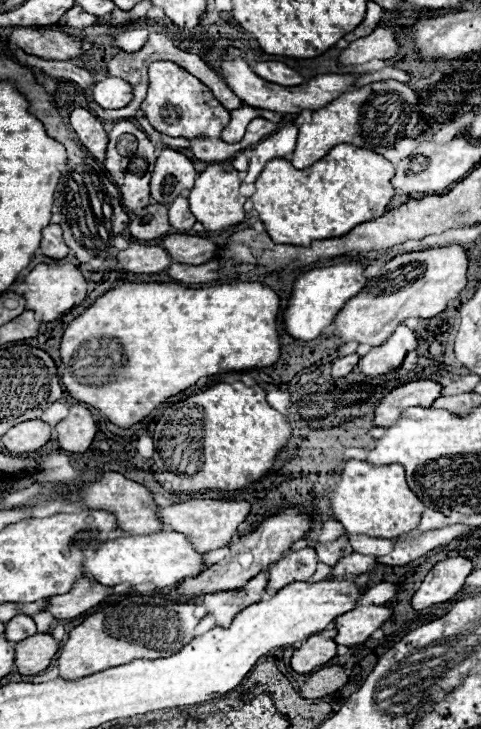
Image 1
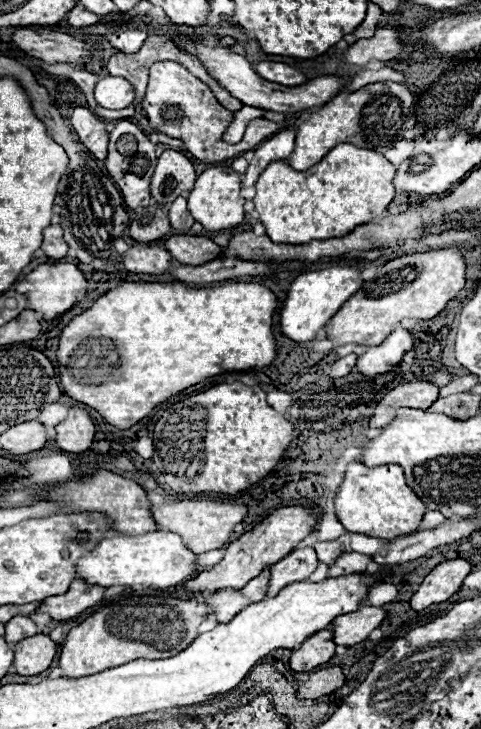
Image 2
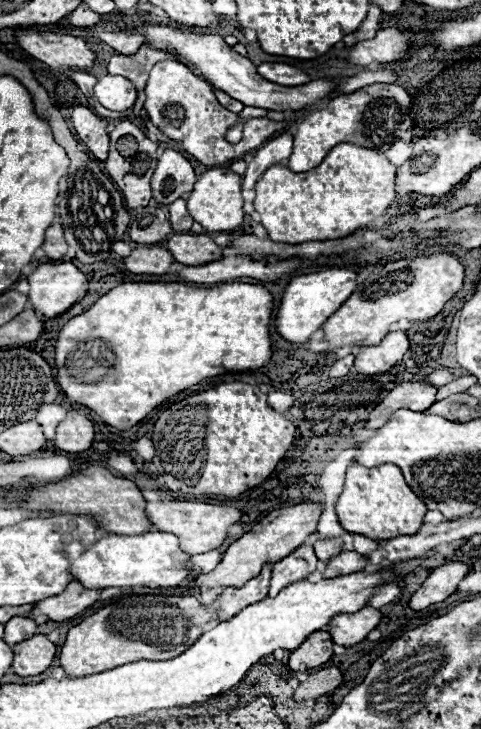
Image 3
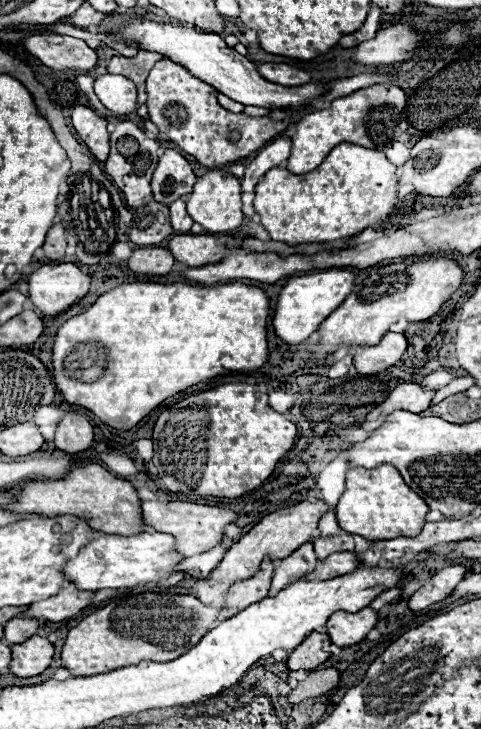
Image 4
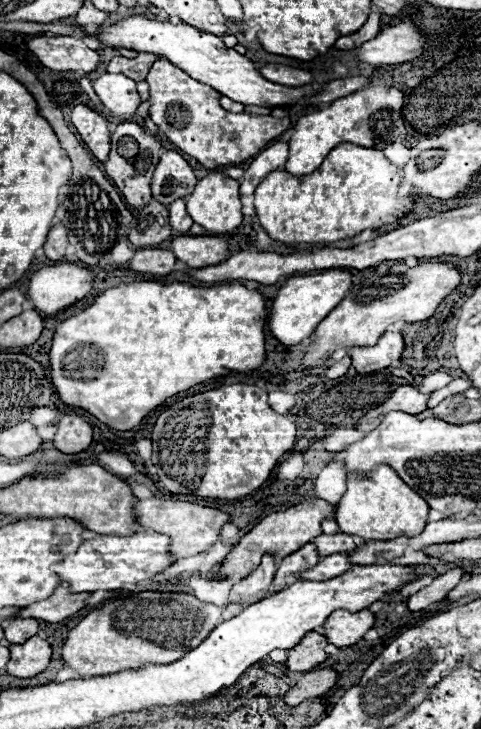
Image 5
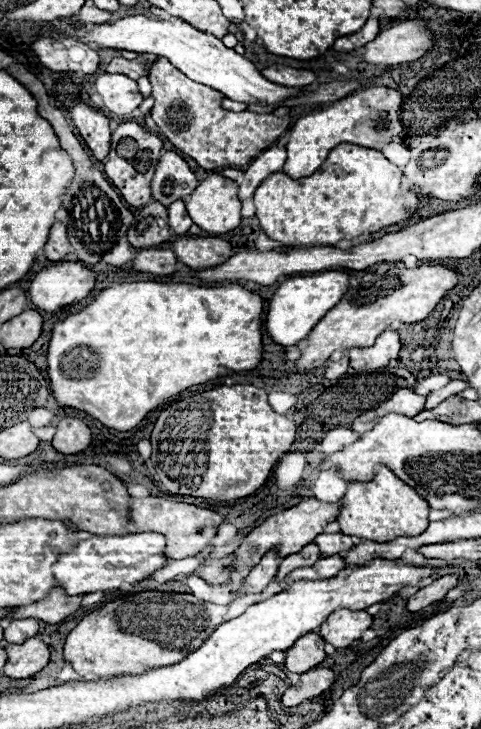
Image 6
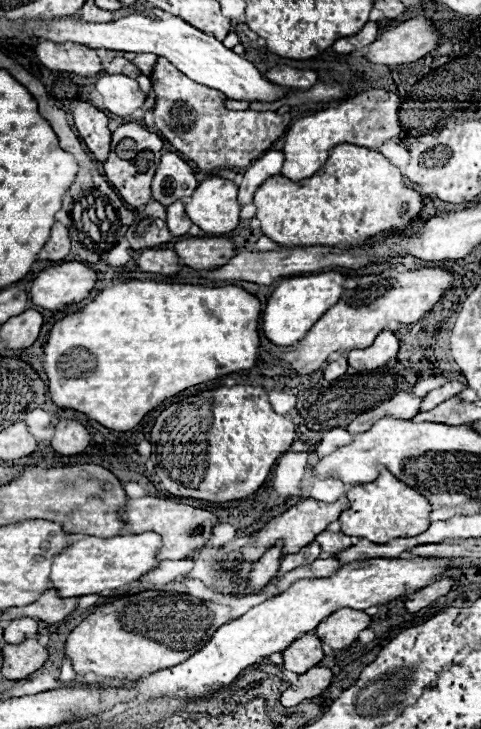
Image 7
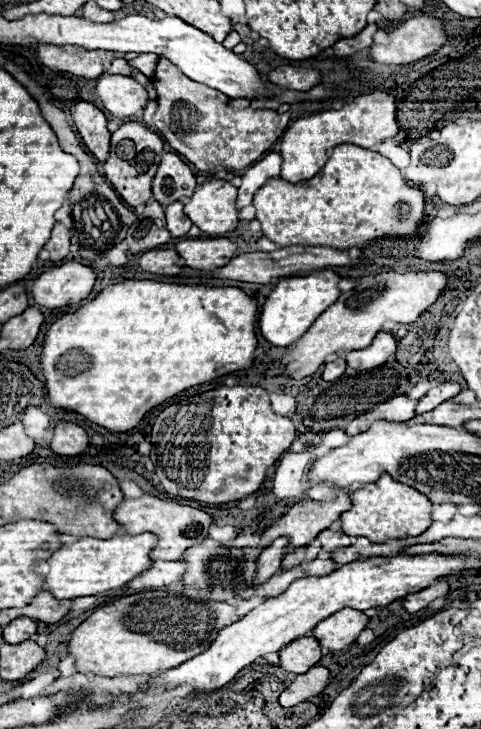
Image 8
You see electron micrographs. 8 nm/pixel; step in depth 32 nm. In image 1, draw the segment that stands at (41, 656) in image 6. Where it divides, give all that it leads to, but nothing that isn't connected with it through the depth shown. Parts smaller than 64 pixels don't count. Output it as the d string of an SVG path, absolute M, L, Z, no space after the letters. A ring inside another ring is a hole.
M34 634L26 640L16 644L16 670L20 674L38 674L46 670L54 658L54 654L60 650L60 642L54 640L50 634Z

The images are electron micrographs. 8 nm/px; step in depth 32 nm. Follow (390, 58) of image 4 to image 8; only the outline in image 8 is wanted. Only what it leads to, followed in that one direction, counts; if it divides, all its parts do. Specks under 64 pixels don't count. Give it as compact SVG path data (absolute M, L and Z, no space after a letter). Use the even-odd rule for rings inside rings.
M418 14L388 32L388 44L370 46L370 60L378 64L412 64L434 54L442 44L446 44L442 22Z

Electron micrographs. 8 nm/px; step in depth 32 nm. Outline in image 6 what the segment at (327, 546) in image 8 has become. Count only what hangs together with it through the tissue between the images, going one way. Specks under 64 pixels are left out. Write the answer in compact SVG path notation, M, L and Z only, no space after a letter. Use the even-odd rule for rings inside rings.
M336 532L336 534L320 534L320 536L316 536L314 544L318 544L322 556L340 554L340 552L344 552L344 550L348 550L348 548L354 546L352 536L346 536L342 532Z

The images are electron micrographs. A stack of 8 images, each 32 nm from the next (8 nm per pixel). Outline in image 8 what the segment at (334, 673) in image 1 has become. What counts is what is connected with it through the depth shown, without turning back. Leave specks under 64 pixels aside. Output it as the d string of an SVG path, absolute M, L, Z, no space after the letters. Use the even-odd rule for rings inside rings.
M314 666L306 674L298 674L296 680L280 694L280 704L284 708L296 706L308 698L318 696L330 684L330 670L324 666Z

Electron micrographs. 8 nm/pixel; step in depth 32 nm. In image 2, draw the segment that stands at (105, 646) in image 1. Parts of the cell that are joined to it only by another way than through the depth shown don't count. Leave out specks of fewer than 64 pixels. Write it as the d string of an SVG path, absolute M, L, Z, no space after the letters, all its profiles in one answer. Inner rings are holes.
M128 596L100 612L88 616L82 624L68 632L60 652L60 670L64 678L90 676L138 658L168 658L184 650L196 636L206 616L196 614L194 598L160 598L160 596Z

